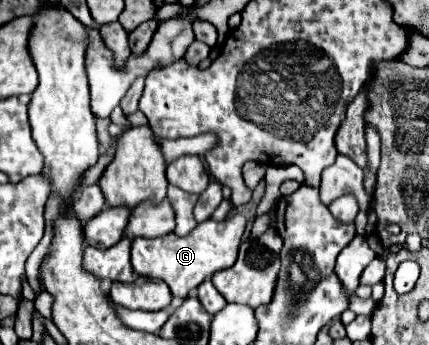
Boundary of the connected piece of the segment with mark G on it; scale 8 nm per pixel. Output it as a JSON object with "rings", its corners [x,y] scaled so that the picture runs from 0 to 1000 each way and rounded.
{"rings":[[[538,620],[515,643],[497,632],[469,643],[436,684],[413,678],[385,678],[371,690],[324,684],[305,701],[305,765],[315,794],[371,806],[399,835],[403,858],[436,864],[436,852],[450,835],[459,835],[483,800],[548,765],[566,667],[571,667],[571,632],[562,620]]]}

